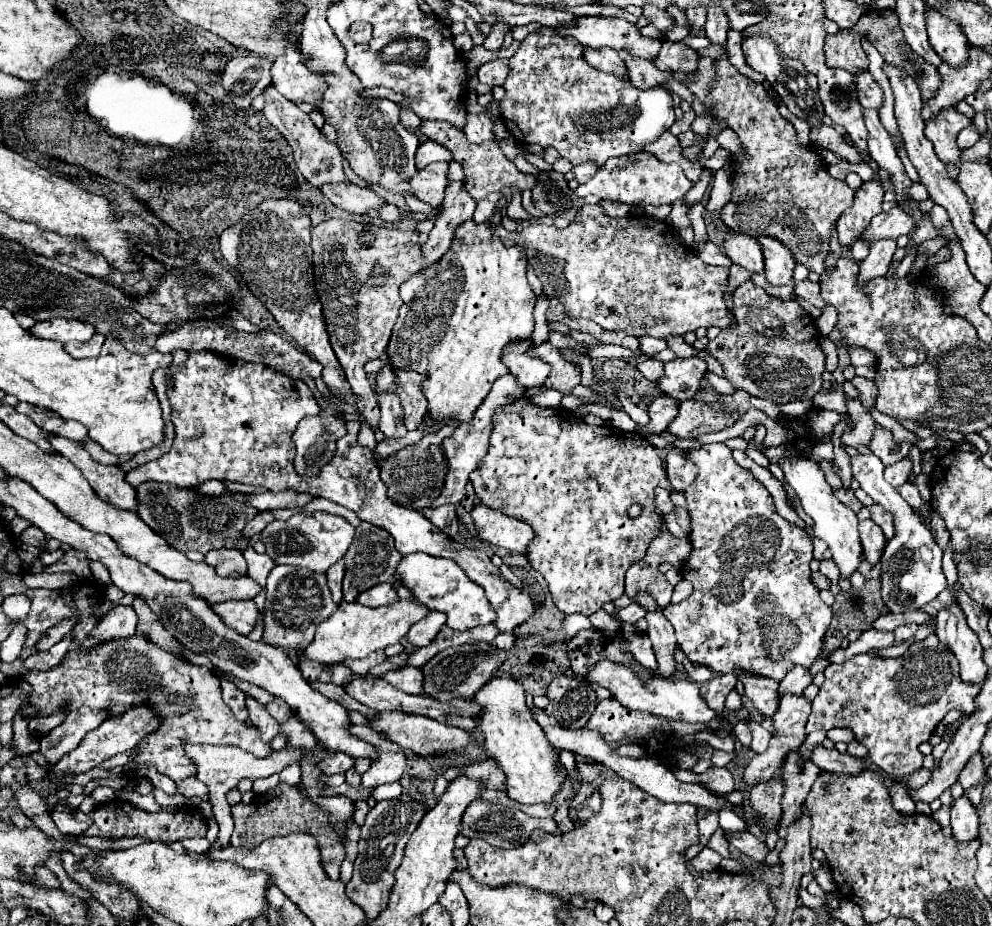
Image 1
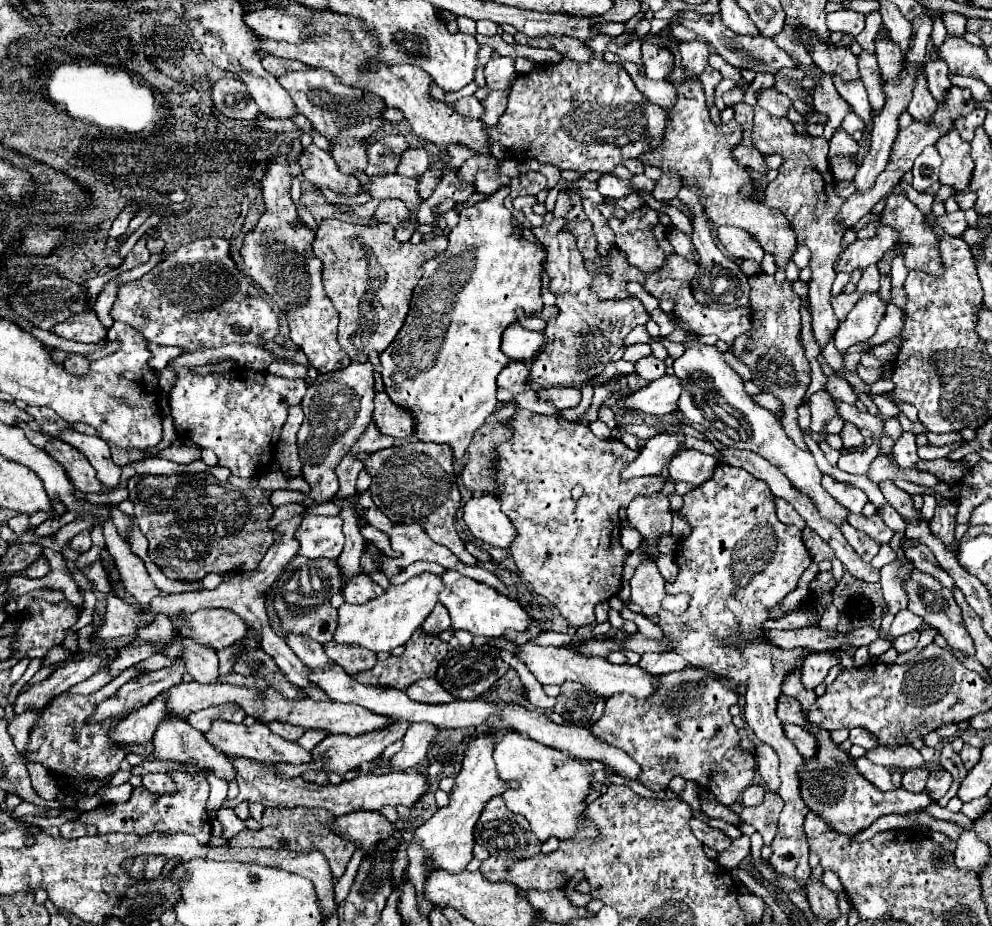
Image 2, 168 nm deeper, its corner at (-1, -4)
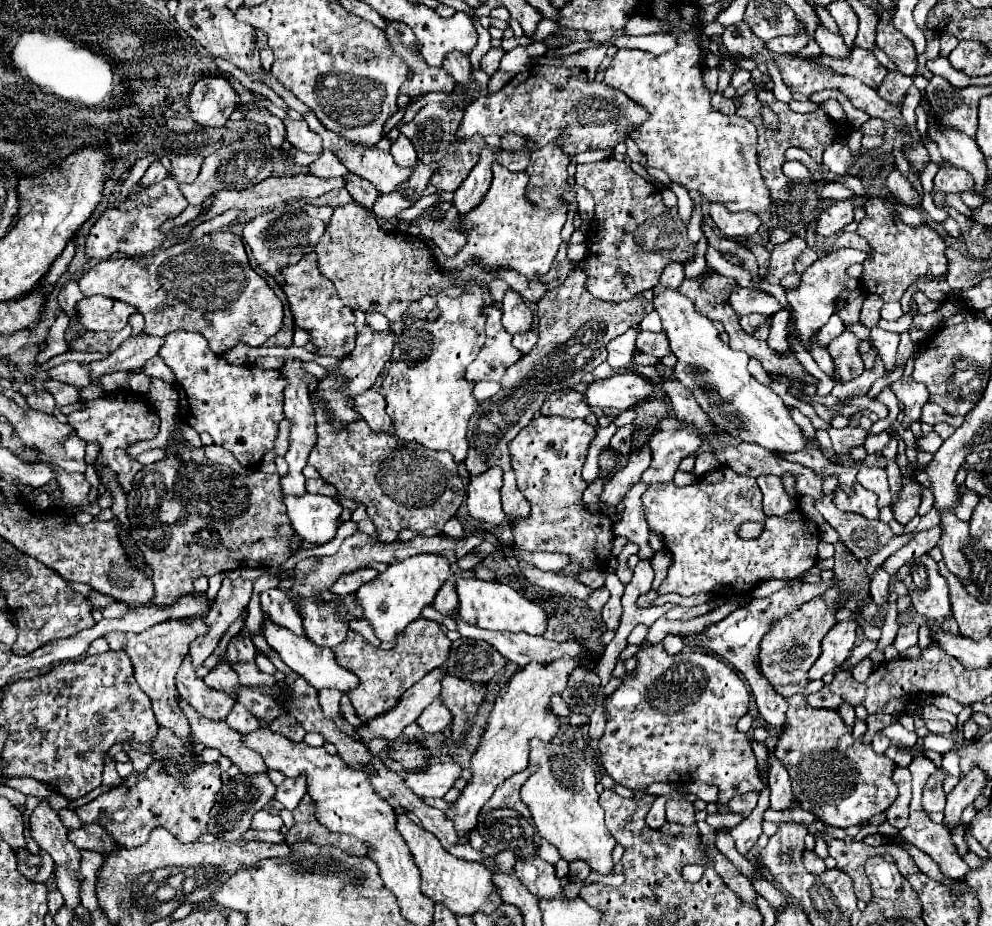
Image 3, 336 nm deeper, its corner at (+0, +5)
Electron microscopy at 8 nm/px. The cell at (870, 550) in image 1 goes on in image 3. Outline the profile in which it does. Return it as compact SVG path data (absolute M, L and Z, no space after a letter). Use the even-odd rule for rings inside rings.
M858 482L854 484L854 496L846 496L840 488L836 488L836 498L834 498L834 504L836 508L844 510L844 512L854 512L854 514L860 514L864 518L870 518L870 520L878 520L880 516L880 510L878 510L878 504L876 504L878 496L870 490L864 490Z

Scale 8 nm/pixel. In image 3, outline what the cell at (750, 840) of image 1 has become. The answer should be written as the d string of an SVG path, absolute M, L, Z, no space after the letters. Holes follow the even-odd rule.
M668 800L666 802L666 820L682 824L682 826L694 826L696 824L696 816L694 816L692 802Z

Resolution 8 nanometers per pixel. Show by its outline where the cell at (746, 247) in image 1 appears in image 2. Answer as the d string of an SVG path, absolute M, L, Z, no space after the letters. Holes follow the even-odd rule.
M717 227L717 237L733 259L737 259L737 261L753 259L753 261L761 263L763 249L751 233L743 231L739 227Z

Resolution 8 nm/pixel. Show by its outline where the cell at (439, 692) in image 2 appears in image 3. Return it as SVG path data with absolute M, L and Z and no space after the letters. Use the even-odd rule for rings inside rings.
M444 674L442 676L440 698L442 698L442 704L454 716L452 734L454 734L454 740L460 742L468 720L476 716L476 708L484 700L484 684L464 682L464 680L456 678L456 676Z

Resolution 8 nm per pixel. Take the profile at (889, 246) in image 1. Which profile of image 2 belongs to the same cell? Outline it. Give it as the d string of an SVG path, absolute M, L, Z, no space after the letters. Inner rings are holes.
M877 293L863 295L861 301L849 311L845 321L839 323L839 329L835 333L837 351L845 355L849 347L871 339L877 331L879 321L885 315L885 307L887 303L883 303Z

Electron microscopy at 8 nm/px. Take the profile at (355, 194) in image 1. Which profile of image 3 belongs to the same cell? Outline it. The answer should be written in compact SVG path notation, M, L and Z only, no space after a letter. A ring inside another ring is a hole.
M286 118L284 126L286 126L286 138L296 150L302 150L306 154L320 154L322 152L322 138L318 138L318 134L314 134L306 126L304 120Z

